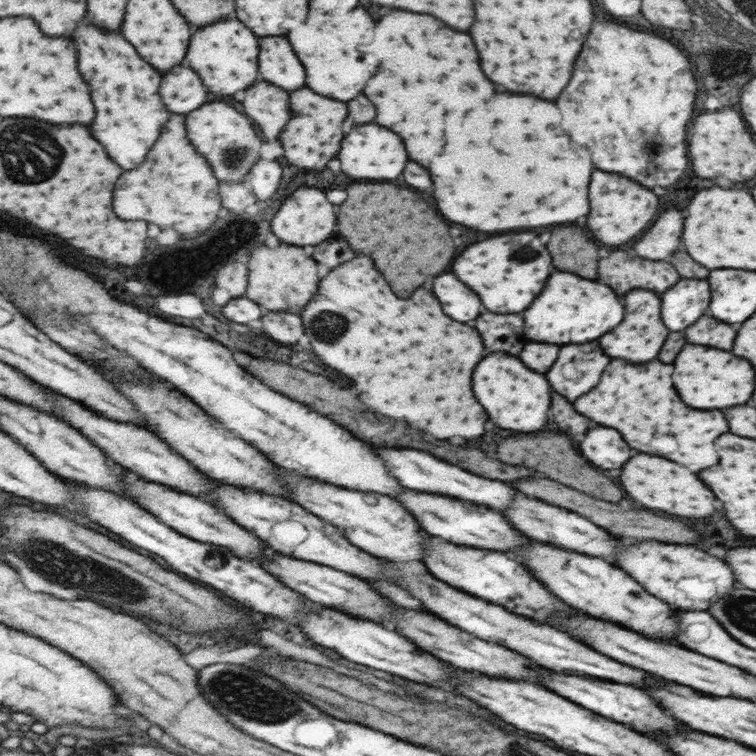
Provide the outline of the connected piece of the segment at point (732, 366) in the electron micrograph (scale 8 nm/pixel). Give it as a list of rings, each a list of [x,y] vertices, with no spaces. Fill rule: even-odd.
[[[683,346],[677,354],[675,362],[677,372],[673,372],[673,384],[677,384],[677,392],[681,392],[681,400],[691,408],[713,410],[713,408],[731,408],[741,406],[751,398],[753,392],[753,368],[747,360],[733,356],[731,352],[723,352],[707,346]]]

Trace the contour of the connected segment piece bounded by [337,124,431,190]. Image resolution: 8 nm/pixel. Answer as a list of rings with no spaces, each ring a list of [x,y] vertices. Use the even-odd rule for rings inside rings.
[[[377,124],[357,126],[349,134],[345,134],[345,144],[341,144],[341,156],[337,156],[337,158],[341,162],[343,174],[347,174],[351,178],[359,178],[359,180],[395,180],[403,172],[405,184],[409,184],[417,190],[427,190],[431,186],[431,178],[429,178],[427,170],[417,166],[415,162],[407,162],[407,154],[405,154],[401,138],[393,132],[377,126]]]

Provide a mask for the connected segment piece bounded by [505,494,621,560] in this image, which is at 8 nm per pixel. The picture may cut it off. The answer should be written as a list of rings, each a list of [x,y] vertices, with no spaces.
[[[517,494],[517,500],[505,512],[505,516],[509,516],[511,518],[509,522],[517,530],[521,530],[525,536],[539,540],[539,542],[555,544],[555,546],[571,550],[571,552],[585,552],[587,556],[601,556],[601,560],[613,560],[613,552],[617,552],[621,548],[619,540],[613,540],[603,528],[597,528],[595,524],[585,520],[581,514],[575,514],[573,510],[567,510],[567,508],[551,506],[545,502],[529,500],[523,494]]]

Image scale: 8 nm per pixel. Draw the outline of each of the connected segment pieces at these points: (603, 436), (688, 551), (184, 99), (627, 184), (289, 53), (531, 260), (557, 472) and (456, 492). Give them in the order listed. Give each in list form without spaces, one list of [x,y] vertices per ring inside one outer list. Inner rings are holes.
[[[597,426],[583,436],[583,452],[589,462],[603,470],[621,468],[637,452],[631,450],[617,430]]]
[[[627,544],[615,558],[615,564],[617,568],[629,572],[629,576],[633,576],[633,580],[637,580],[649,594],[661,596],[661,600],[675,604],[679,610],[707,610],[713,602],[727,596],[735,588],[733,570],[723,560],[681,544]]]
[[[183,66],[165,74],[161,96],[165,96],[165,104],[169,104],[171,112],[193,112],[203,104],[209,104],[209,94],[199,74]]]
[[[593,170],[589,180],[587,228],[593,232],[597,240],[609,246],[619,246],[619,244],[627,244],[629,240],[637,240],[649,228],[649,224],[653,224],[655,216],[657,216],[655,194],[617,174]]]
[[[261,38],[261,78],[287,92],[305,86],[305,70],[285,38]]]
[[[503,234],[467,246],[461,256],[457,256],[457,264],[453,264],[451,272],[457,272],[457,276],[481,296],[481,304],[485,304],[489,312],[513,314],[523,312],[541,292],[551,272],[551,258],[535,234]]]
[[[519,434],[513,438],[505,438],[499,448],[497,448],[497,456],[503,464],[513,464],[513,466],[527,466],[537,470],[535,474],[551,478],[559,484],[565,484],[569,488],[575,488],[583,494],[589,494],[593,498],[605,500],[605,502],[619,502],[621,500],[621,490],[605,476],[601,476],[597,470],[593,470],[593,466],[581,458],[569,444],[567,438],[563,436],[539,436],[539,434]],[[529,456],[529,458],[527,458]],[[543,462],[543,464],[541,464]]]
[[[385,446],[377,448],[377,452],[385,460],[385,466],[389,468],[389,472],[393,472],[393,476],[397,476],[397,480],[401,480],[401,484],[409,490],[449,496],[449,498],[457,498],[457,500],[465,500],[473,504],[485,504],[485,508],[497,508],[497,512],[507,510],[511,500],[515,498],[513,488],[507,488],[505,484],[497,480],[485,480],[481,476],[469,474],[447,462],[441,462],[441,460],[437,462],[437,458],[433,458],[431,454],[417,452],[417,450],[393,450]]]

